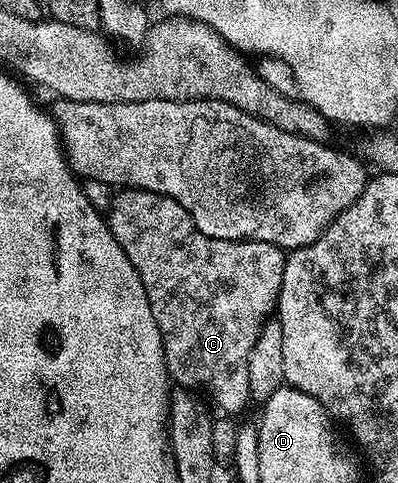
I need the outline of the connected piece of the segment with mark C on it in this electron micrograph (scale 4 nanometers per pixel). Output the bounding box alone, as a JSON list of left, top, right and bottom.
[105,189,287,416]

